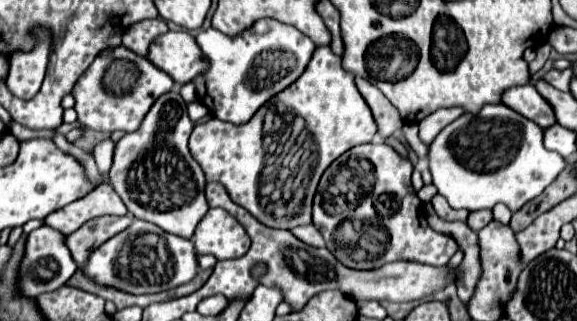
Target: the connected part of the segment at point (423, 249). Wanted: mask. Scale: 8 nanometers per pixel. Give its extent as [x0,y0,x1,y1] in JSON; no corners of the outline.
[312,143,458,269]

